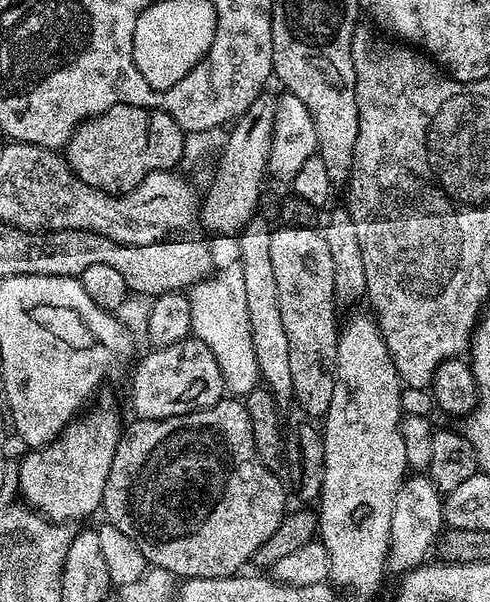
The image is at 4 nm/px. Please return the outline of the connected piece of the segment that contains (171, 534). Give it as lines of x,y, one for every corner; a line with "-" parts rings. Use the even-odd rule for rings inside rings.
224,397
217,405
206,407
200,411
194,411
188,415
178,415
168,419
140,419
135,423
126,424
125,430
120,434
117,453
113,453
113,465
109,465
109,481
105,481
105,493
103,494
102,514
106,522
111,523
117,529
121,529
134,543
138,543
143,556
146,557
151,567
160,567
169,573
173,573
180,580
204,579
205,577
229,577
240,574
252,562
254,554
261,545
268,541
285,512
288,510
288,492
285,483
271,472
272,468
259,460
257,449
253,445
253,425
249,425
249,413
246,402
235,397

